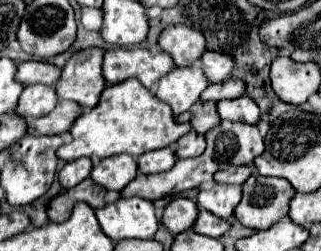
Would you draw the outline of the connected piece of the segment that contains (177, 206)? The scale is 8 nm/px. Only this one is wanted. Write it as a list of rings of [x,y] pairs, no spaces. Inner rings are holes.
[[[174,198],[162,214],[162,224],[168,228],[170,234],[180,234],[184,230],[190,230],[196,222],[198,208],[192,200],[188,198]]]

